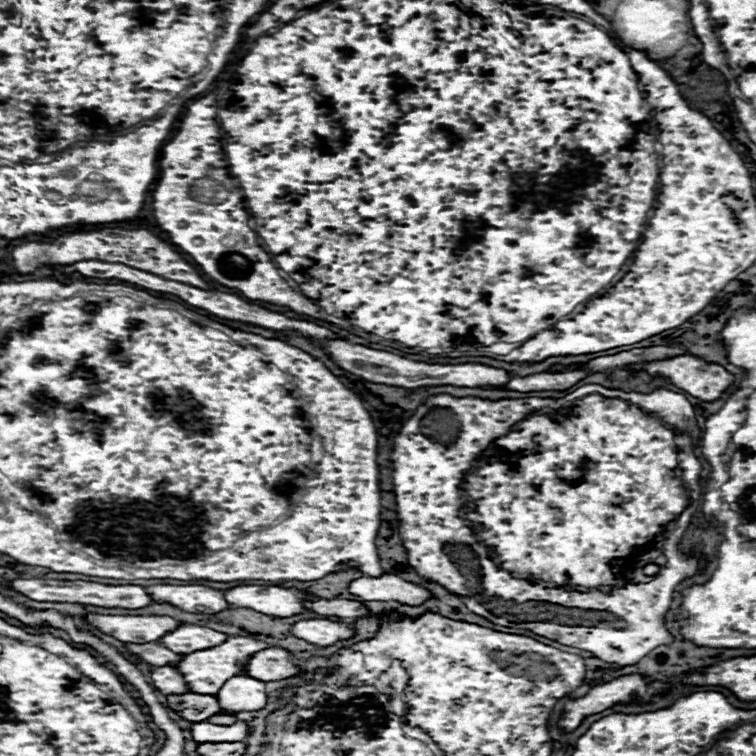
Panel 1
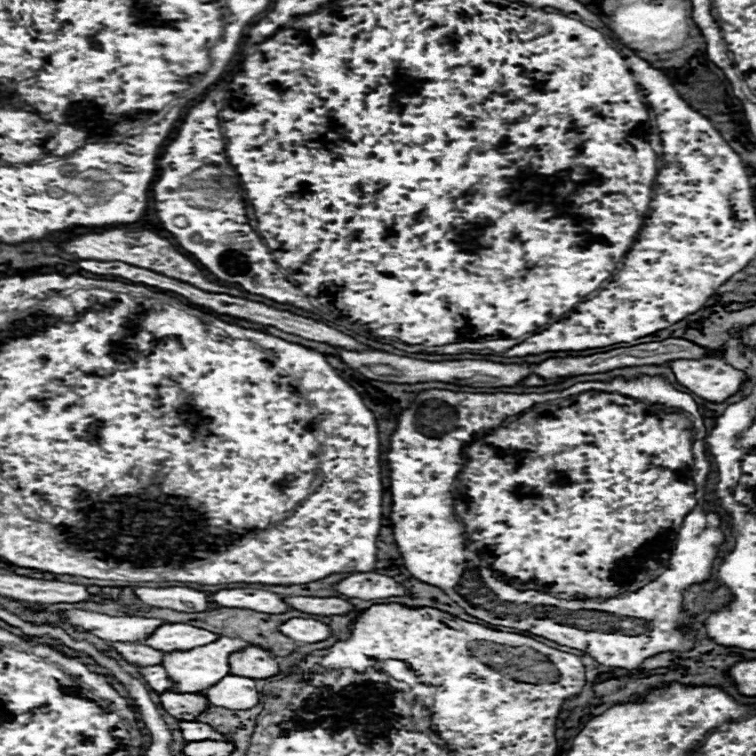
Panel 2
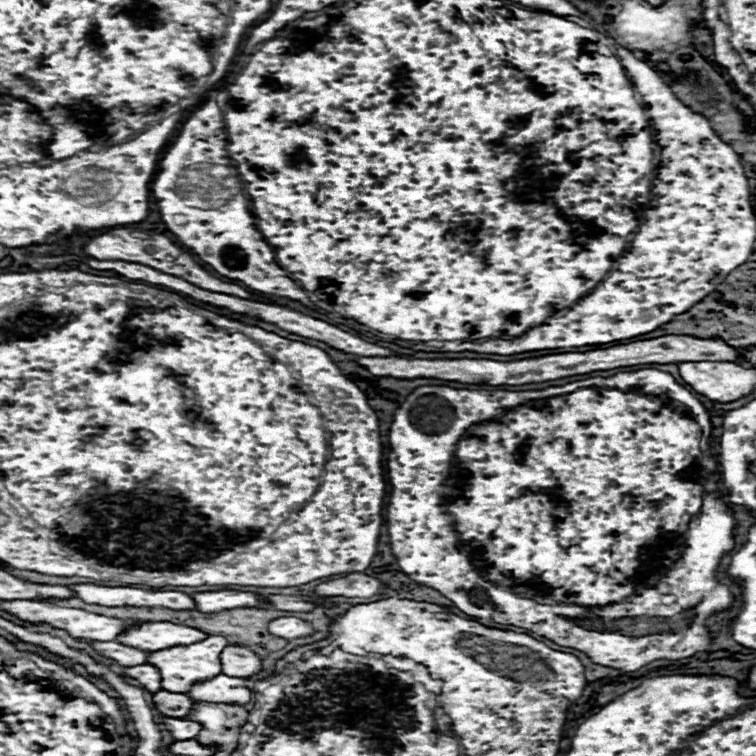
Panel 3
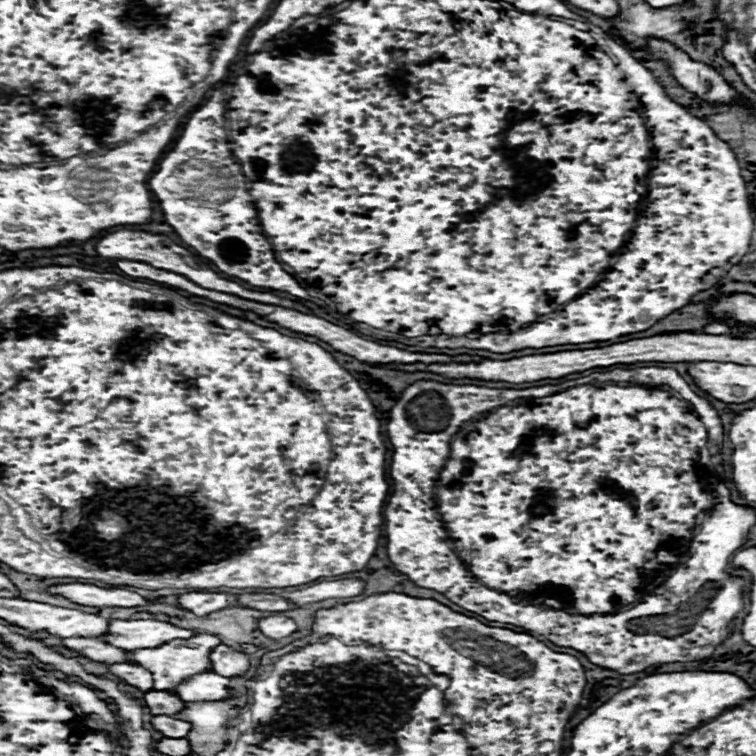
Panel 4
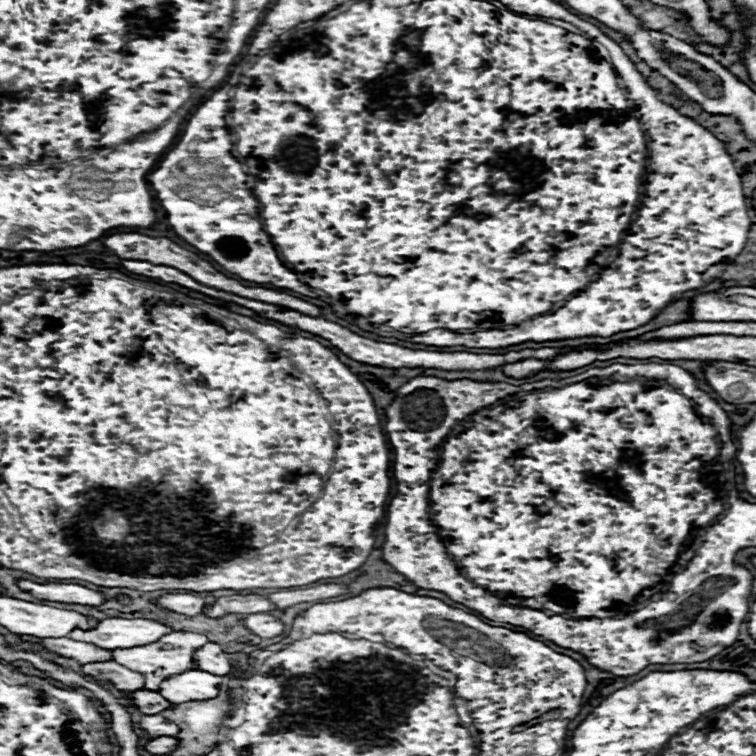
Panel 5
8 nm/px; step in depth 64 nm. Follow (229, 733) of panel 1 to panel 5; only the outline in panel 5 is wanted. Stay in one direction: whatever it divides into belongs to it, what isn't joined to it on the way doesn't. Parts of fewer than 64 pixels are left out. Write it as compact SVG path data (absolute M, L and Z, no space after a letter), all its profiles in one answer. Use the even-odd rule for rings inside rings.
M160 714L142 716L140 728L142 728L148 736L152 736L152 738L156 738L156 736L178 736L178 732L180 732L180 728L178 728L174 722L166 720L166 718L160 716Z

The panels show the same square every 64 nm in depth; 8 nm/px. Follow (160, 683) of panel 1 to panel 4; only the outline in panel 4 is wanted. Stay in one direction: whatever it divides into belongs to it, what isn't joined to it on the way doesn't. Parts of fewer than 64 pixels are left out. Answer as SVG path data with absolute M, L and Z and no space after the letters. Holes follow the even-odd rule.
M112 664L112 670L114 670L114 676L120 678L124 684L130 684L142 692L154 690L152 672L148 672L138 664Z

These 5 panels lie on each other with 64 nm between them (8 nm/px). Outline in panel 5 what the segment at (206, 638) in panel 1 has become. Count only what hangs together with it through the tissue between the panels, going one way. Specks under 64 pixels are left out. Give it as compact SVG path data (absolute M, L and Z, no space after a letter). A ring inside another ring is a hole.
M106 618L100 620L96 630L70 632L72 640L94 642L102 648L134 648L138 644L152 644L158 636L174 632L170 626L144 618Z

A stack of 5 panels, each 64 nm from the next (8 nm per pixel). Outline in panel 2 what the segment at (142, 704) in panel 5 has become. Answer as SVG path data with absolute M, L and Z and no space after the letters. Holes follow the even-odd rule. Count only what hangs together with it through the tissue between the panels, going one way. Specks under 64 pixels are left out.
M164 692L164 694L160 694L160 706L178 720L196 720L212 704L206 700L206 696L200 696L200 694Z

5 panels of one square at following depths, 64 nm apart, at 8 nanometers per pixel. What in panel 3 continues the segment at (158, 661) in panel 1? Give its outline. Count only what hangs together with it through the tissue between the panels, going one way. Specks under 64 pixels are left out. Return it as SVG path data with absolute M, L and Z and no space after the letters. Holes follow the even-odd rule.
M94 642L94 650L116 660L122 666L140 666L140 664L148 664L146 660L146 652L140 648L130 648L118 642Z

